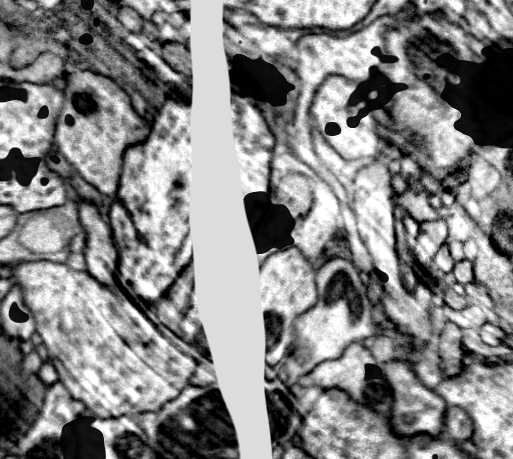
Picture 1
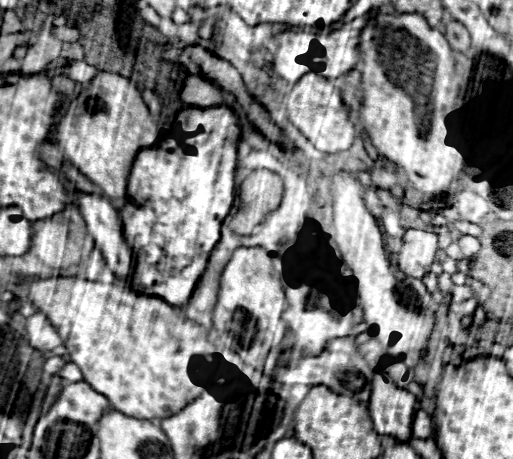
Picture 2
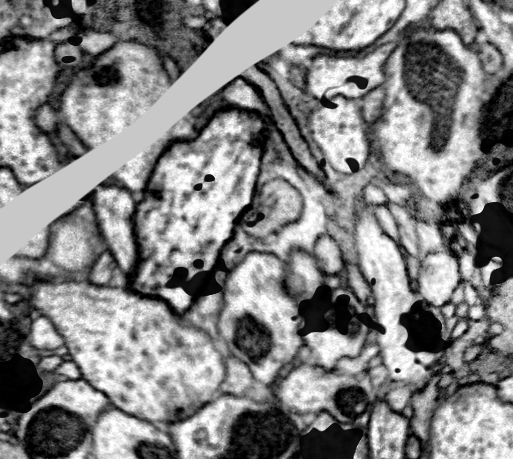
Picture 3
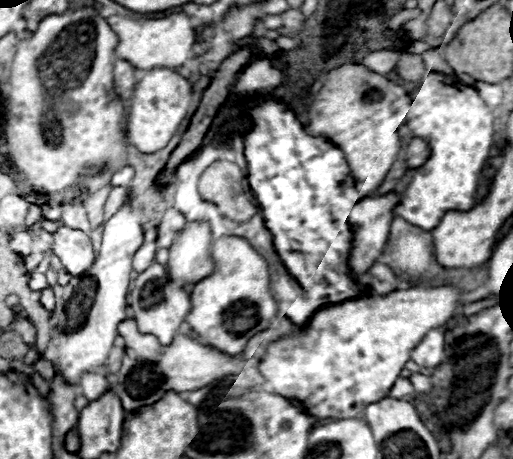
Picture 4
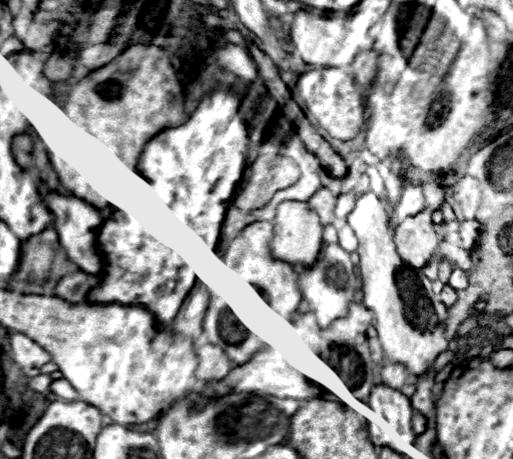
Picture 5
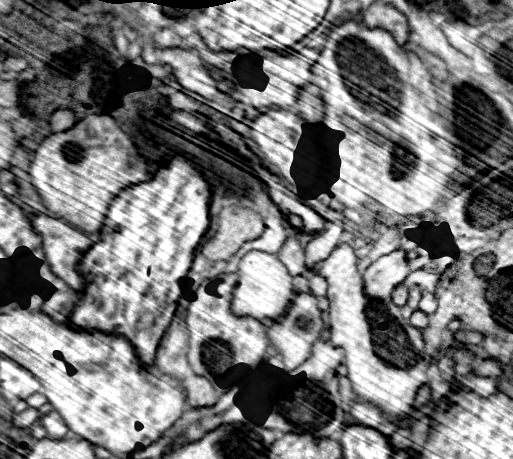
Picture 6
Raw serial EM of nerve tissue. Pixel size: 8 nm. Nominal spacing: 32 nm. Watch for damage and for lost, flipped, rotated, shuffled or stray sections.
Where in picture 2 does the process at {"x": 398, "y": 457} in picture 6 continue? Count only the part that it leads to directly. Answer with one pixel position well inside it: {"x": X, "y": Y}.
{"x": 424, "y": 428}

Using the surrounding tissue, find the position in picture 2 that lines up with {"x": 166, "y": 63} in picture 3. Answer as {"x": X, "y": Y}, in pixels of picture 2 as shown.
{"x": 147, "y": 96}

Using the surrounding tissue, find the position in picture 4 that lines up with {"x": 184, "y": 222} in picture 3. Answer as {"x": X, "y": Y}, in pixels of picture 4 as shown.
{"x": 313, "y": 211}

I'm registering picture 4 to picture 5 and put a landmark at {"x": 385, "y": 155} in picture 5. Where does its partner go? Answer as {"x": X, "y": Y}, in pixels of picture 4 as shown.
{"x": 107, "y": 173}

